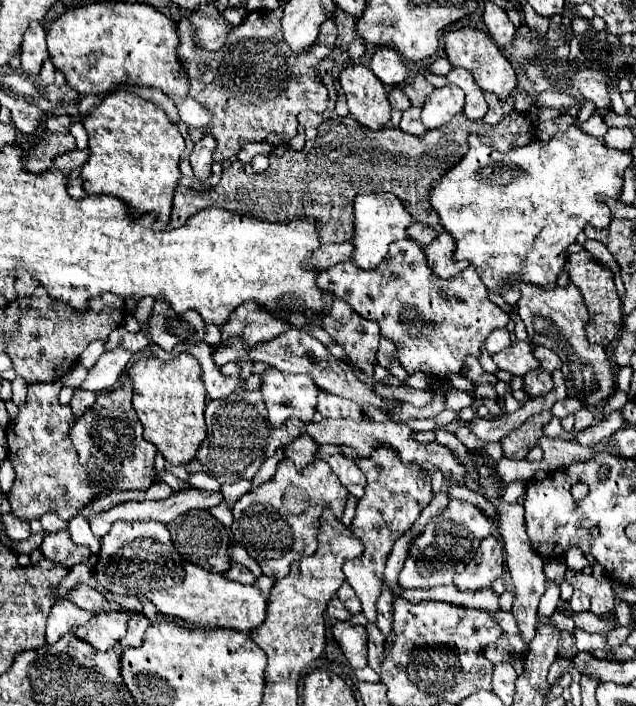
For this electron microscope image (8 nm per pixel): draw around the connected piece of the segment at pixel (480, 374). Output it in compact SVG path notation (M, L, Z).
M467 357L467 361L465 361L465 377L469 377L469 379L475 381L475 383L487 383L487 385L491 385L491 387L495 387L495 385L499 383L499 379L497 379L495 375L487 373L487 371L479 365L479 361L477 361L475 357Z

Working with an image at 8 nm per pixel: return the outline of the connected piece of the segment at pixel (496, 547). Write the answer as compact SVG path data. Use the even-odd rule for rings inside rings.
M489 535L479 545L479 551L475 551L475 557L465 567L465 571L455 575L453 585L471 591L489 587L495 579L503 575L503 567L505 567L503 541L497 535Z

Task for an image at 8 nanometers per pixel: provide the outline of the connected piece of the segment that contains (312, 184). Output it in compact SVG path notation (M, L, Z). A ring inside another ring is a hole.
M515 111L499 125L469 121L463 113L459 113L451 123L441 129L427 131L423 137L413 137L393 127L369 129L353 117L327 117L317 127L315 139L307 141L299 151L273 155L267 171L263 173L255 173L251 165L235 161L231 167L223 169L221 181L207 191L177 185L171 221L167 227L181 227L191 215L205 207L221 207L271 223L313 217L317 219L317 231L323 243L341 243L351 239L347 235L347 227L353 227L355 221L353 199L361 193L389 191L403 201L415 221L441 229L439 215L435 215L435 209L431 207L431 187L439 183L439 179L443 179L443 175L467 153L467 137L471 133L479 135L483 143L503 153L511 151L511 147L533 141L533 125L527 115Z

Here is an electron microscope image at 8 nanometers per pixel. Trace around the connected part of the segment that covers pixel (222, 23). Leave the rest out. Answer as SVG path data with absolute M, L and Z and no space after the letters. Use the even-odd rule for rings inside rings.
M203 3L197 13L189 17L191 27L195 29L195 43L203 49L217 51L227 43L227 35L235 29L231 23L225 21L223 15L211 17L211 5Z

